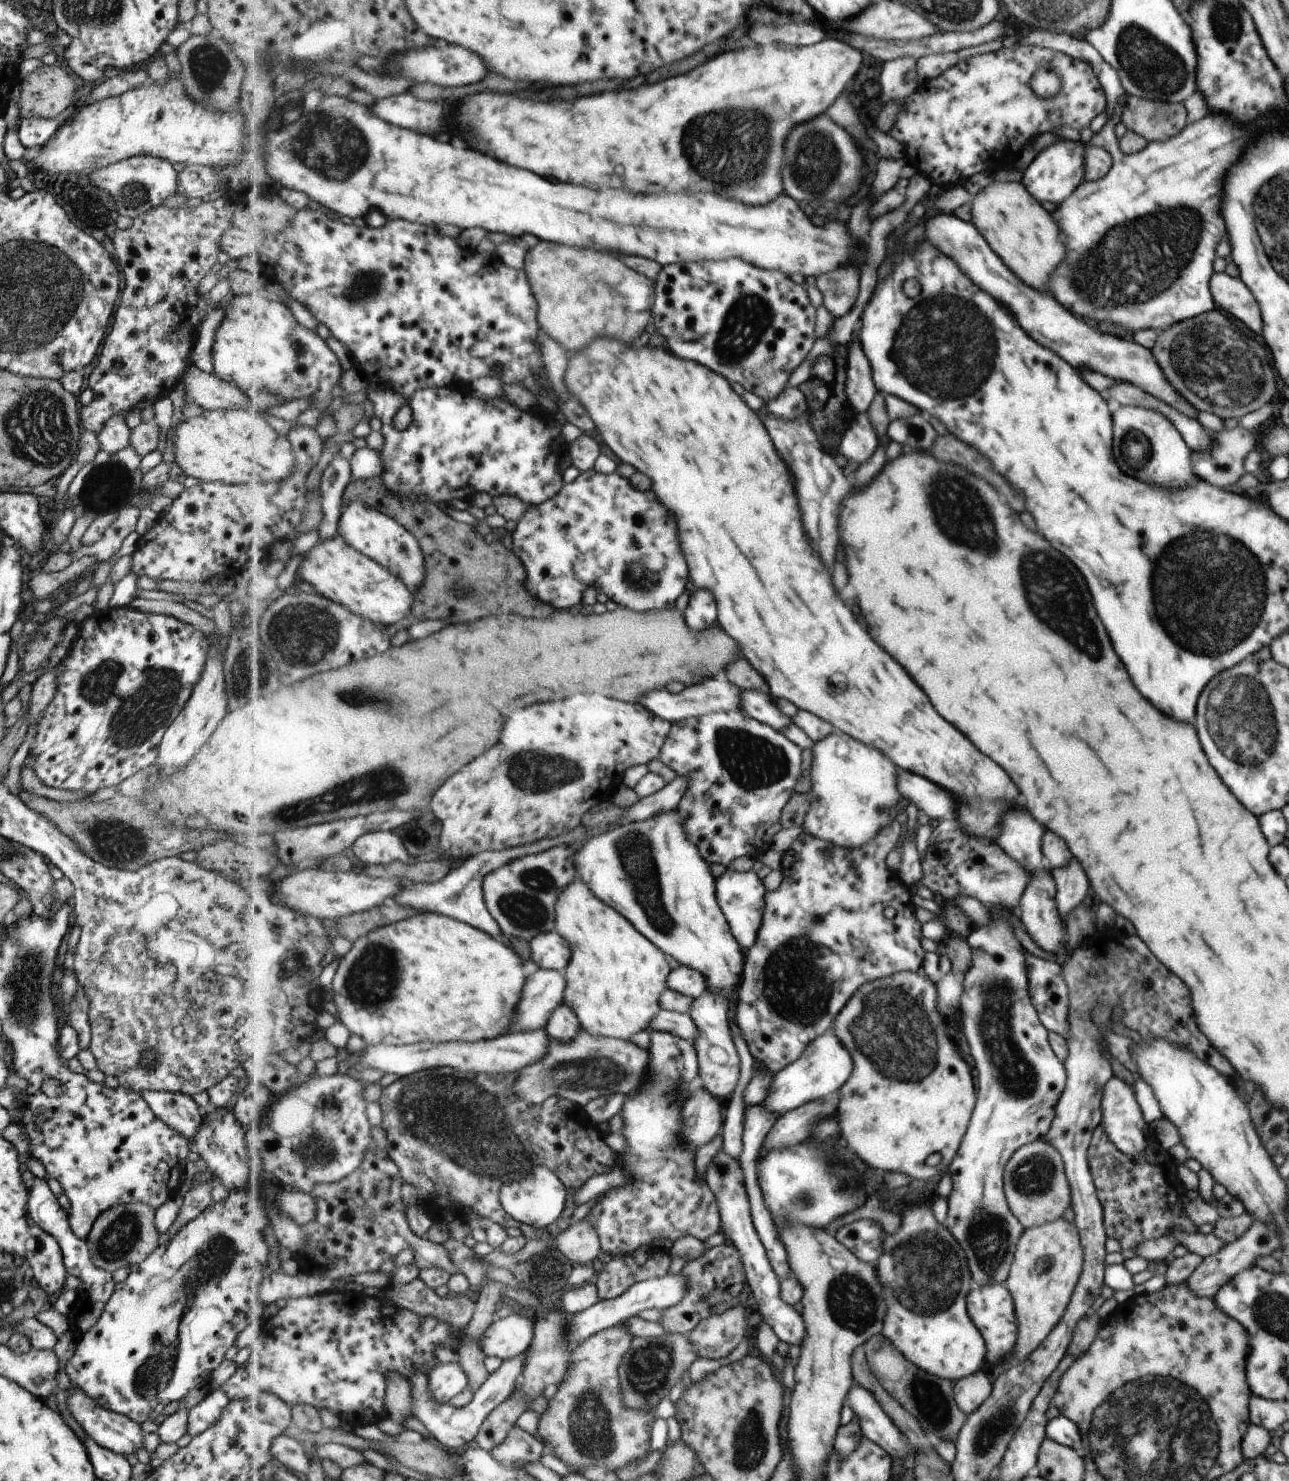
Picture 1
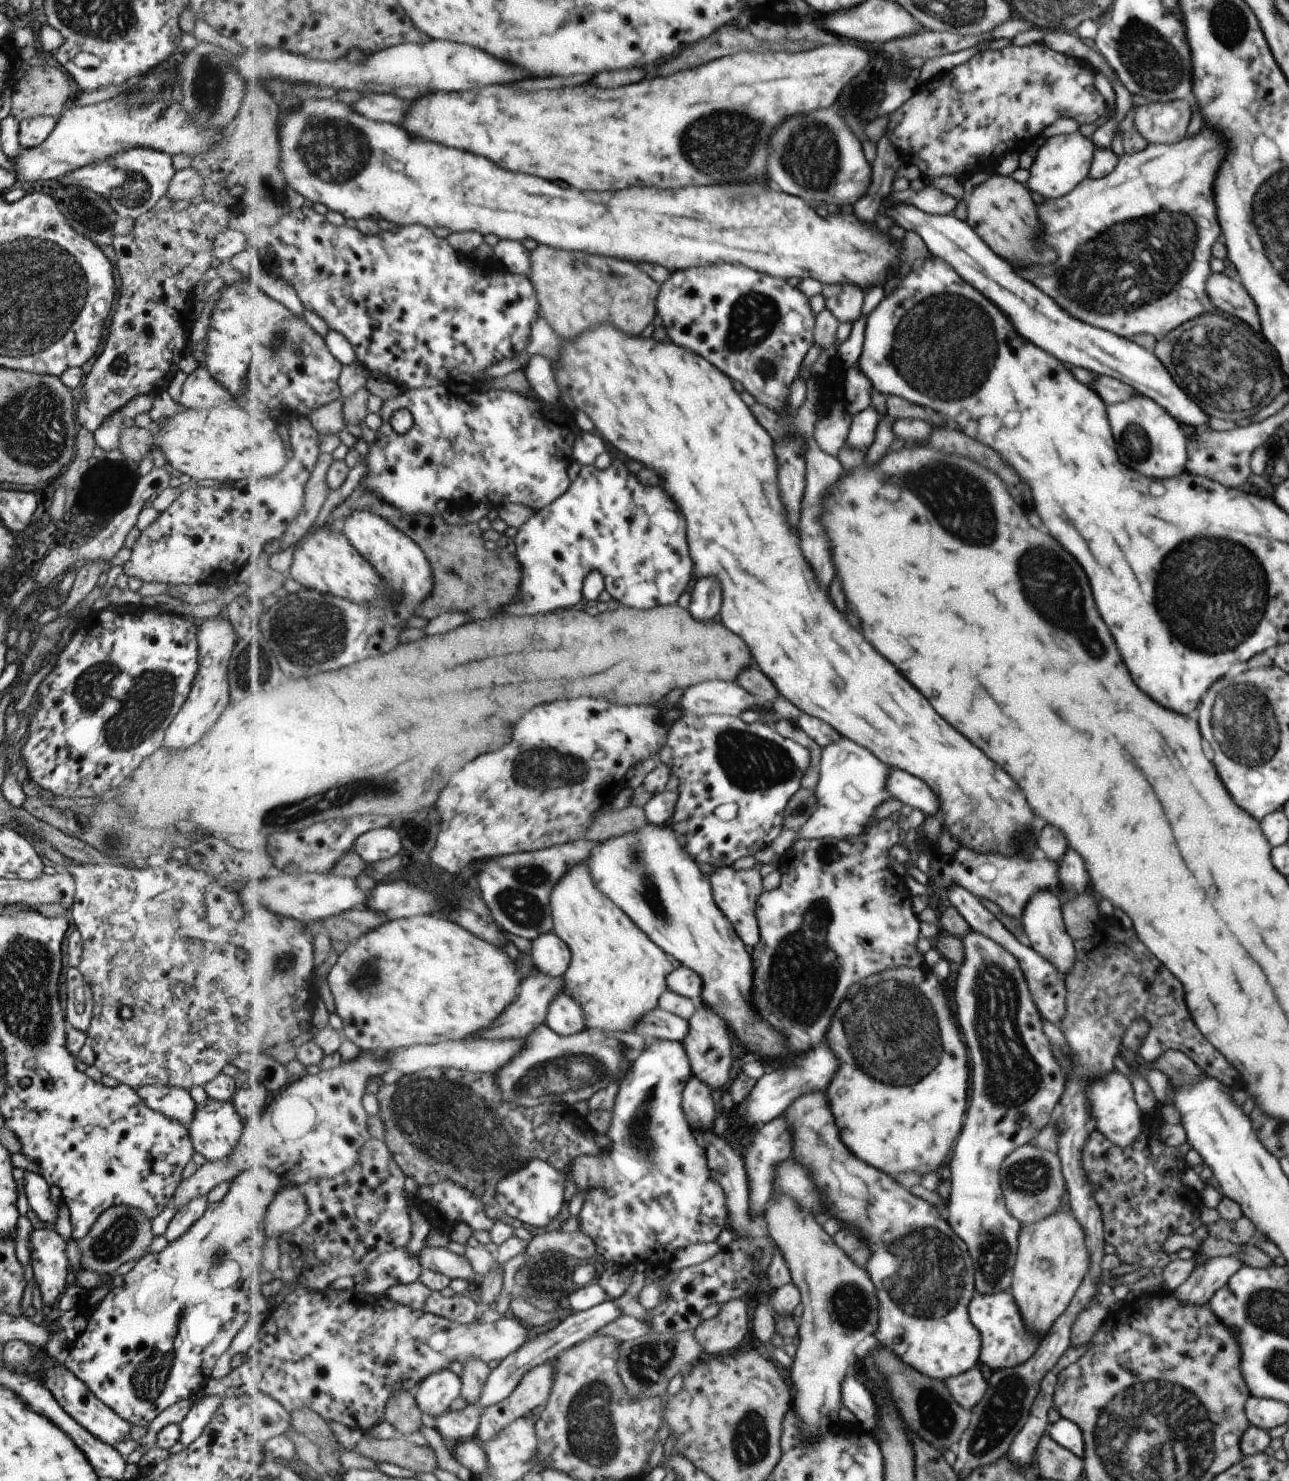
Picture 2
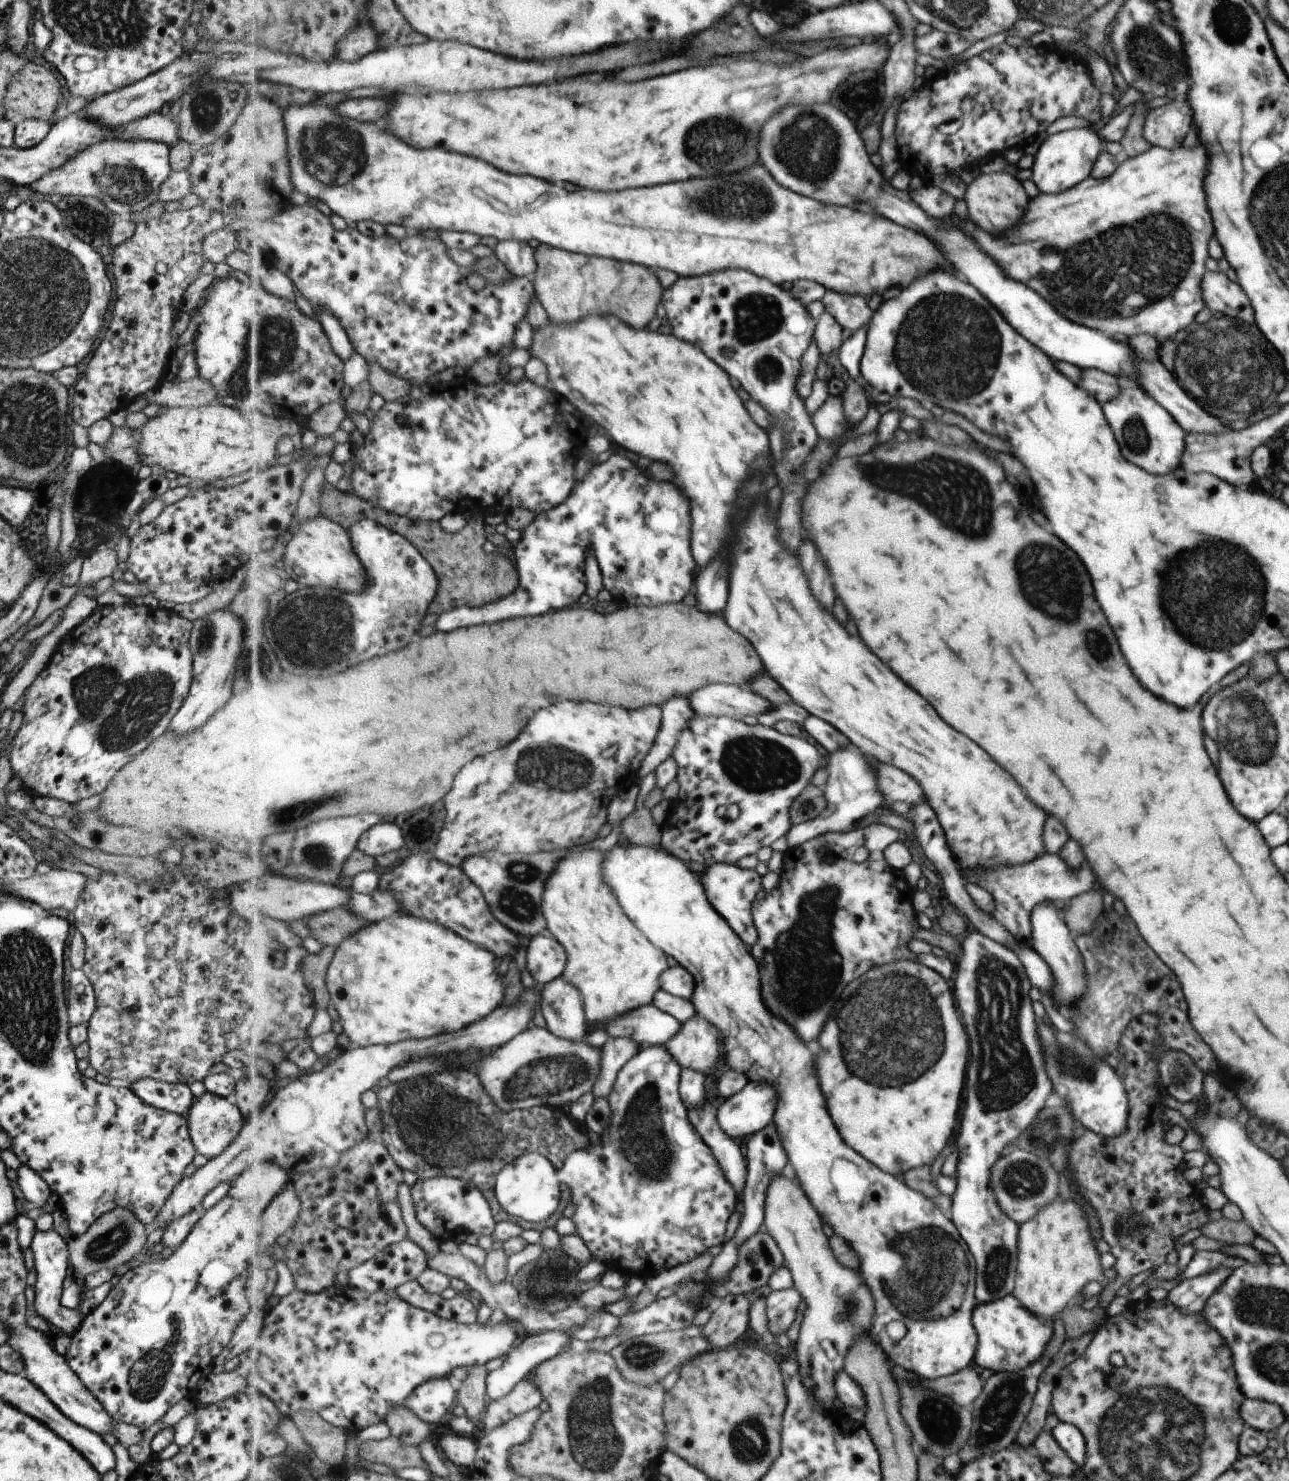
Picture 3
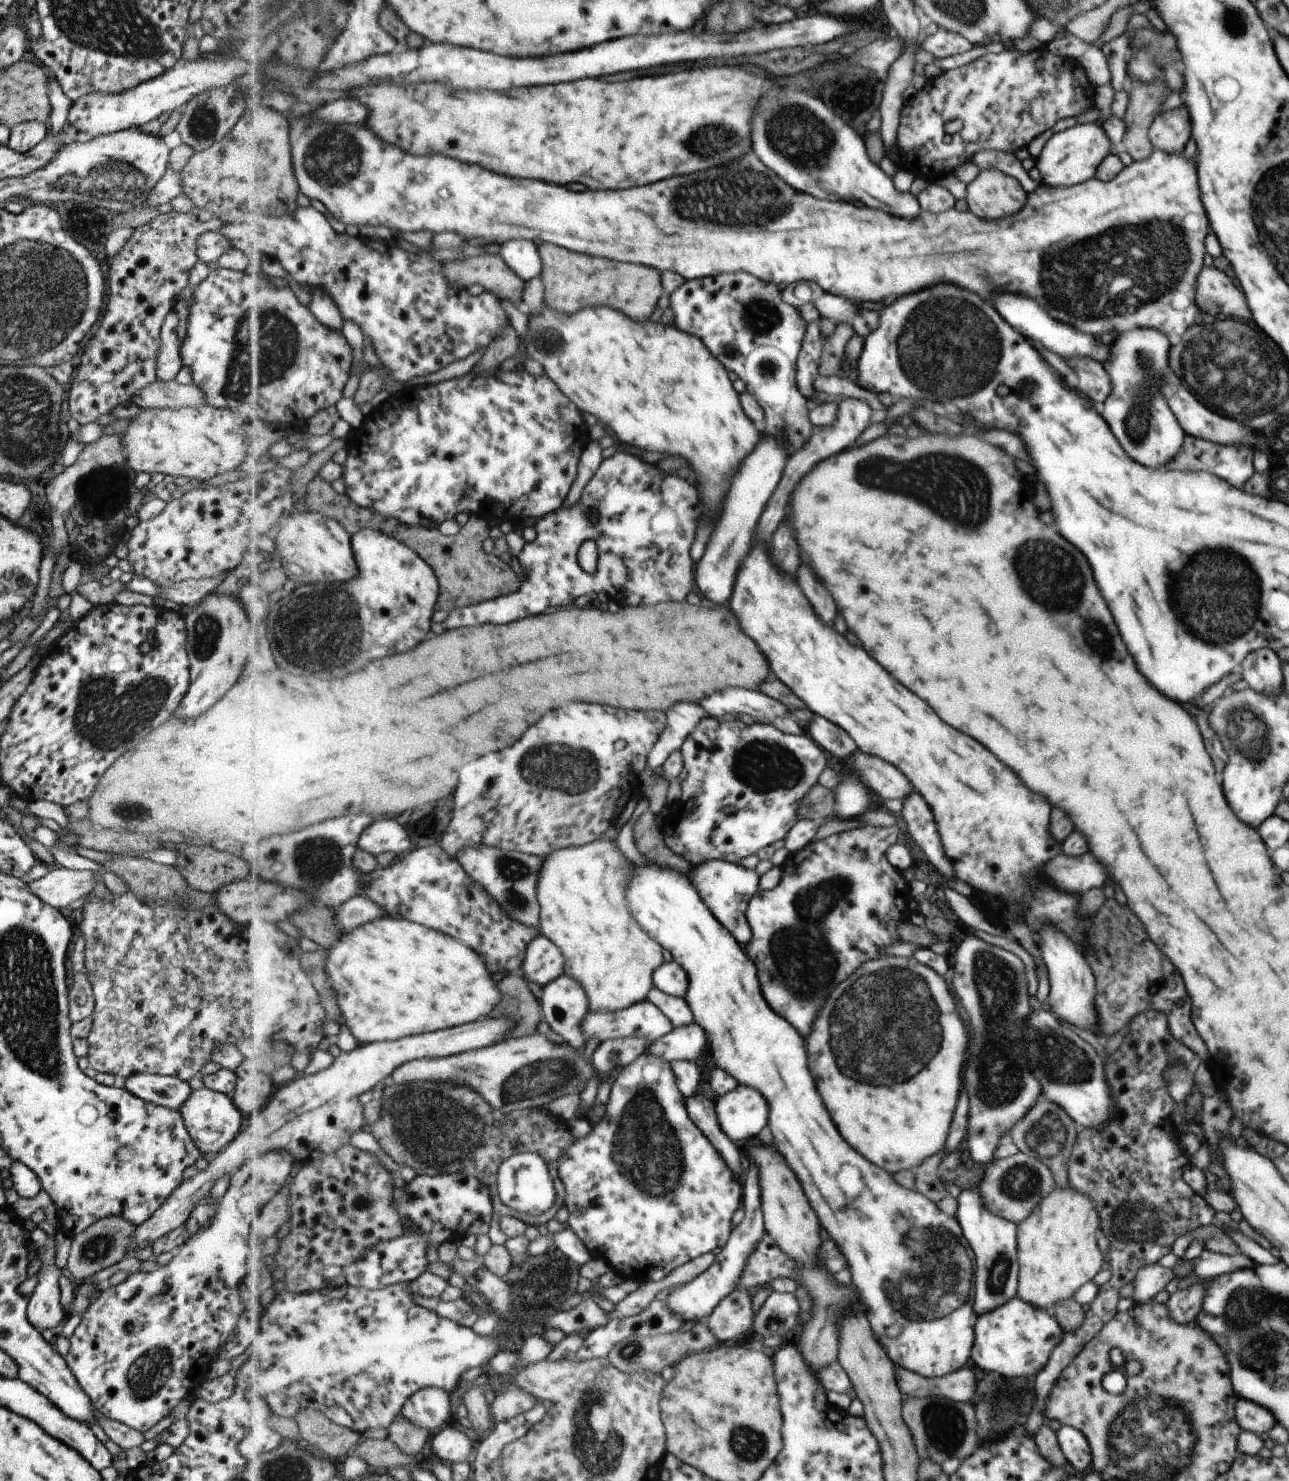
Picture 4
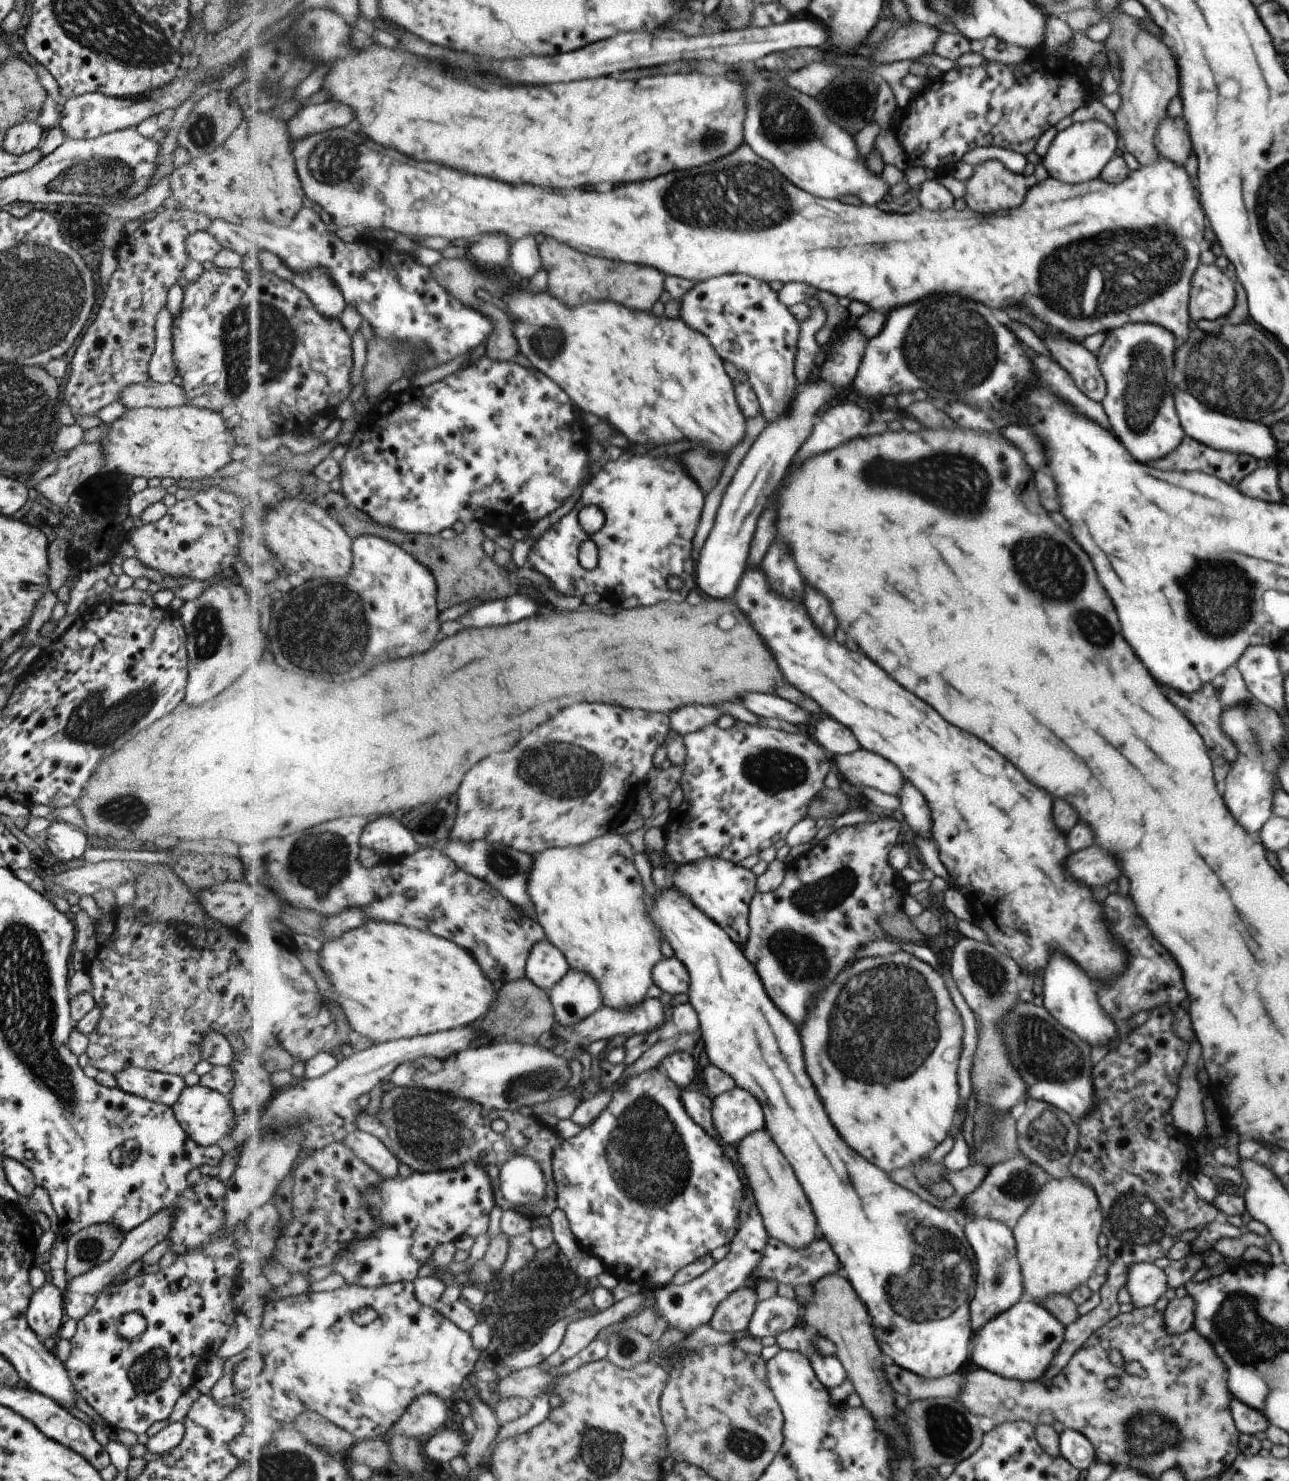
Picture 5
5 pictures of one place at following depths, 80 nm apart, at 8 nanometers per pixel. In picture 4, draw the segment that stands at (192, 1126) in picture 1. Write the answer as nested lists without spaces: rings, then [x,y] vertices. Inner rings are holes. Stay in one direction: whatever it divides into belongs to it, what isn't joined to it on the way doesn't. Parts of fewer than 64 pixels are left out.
[[[131,1073],[124,1078],[123,1086],[133,1096],[177,1112],[190,1093],[187,1081],[173,1075]]]

